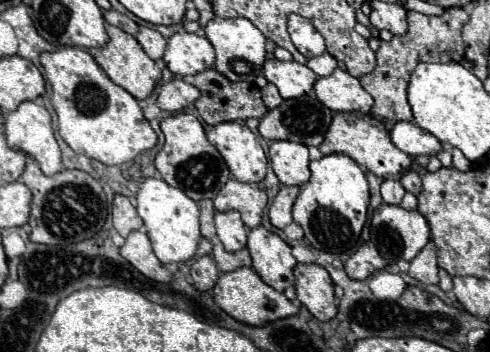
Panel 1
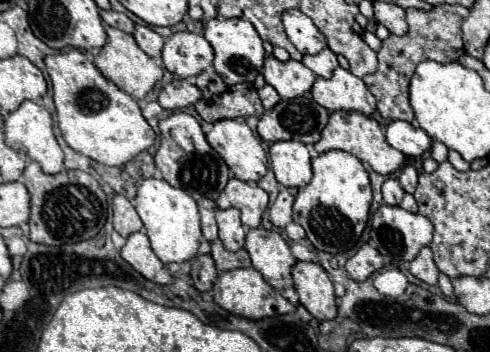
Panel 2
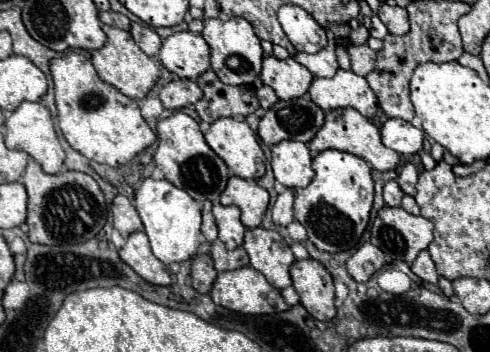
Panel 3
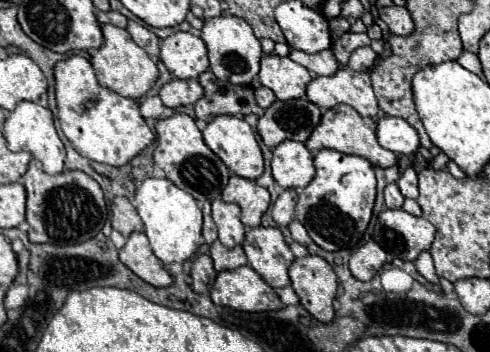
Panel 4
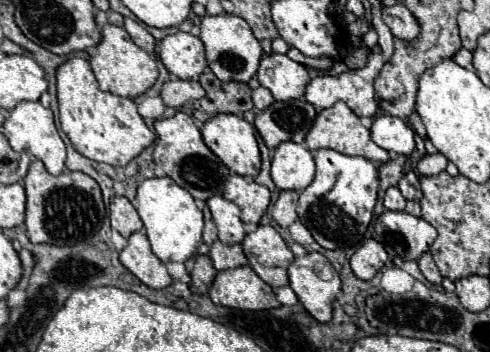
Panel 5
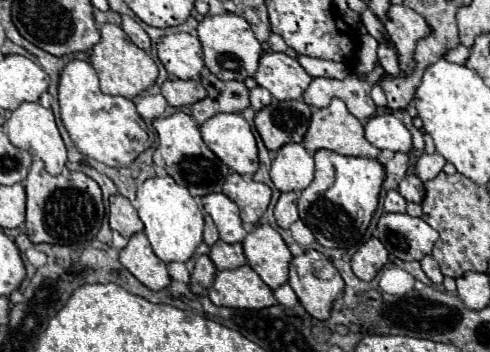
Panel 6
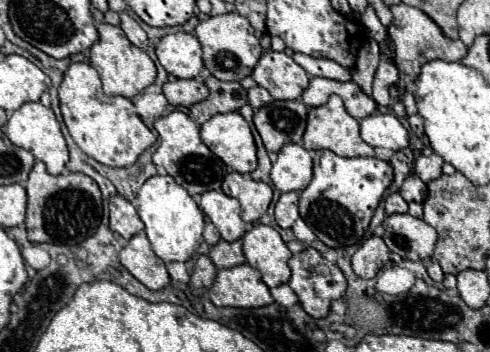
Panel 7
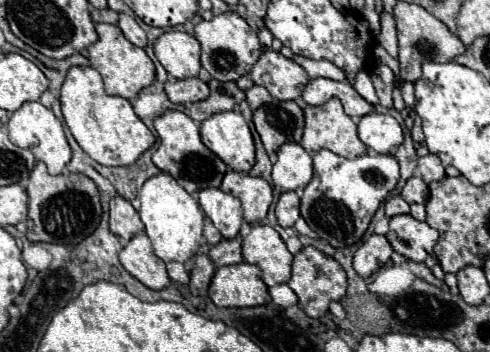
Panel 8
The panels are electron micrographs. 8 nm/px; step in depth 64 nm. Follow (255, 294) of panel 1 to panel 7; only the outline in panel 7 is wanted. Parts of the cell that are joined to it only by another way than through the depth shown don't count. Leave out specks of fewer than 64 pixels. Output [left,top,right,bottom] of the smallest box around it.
[208,264,274,308]

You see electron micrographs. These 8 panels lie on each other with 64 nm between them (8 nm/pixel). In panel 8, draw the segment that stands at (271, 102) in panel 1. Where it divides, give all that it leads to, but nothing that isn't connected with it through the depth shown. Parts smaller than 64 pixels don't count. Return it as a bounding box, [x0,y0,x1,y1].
[246,86,272,110]

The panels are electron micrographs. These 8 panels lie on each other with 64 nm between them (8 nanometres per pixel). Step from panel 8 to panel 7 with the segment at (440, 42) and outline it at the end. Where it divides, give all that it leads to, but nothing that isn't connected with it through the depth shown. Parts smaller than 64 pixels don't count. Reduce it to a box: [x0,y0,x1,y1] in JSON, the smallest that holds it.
[388,4,468,88]

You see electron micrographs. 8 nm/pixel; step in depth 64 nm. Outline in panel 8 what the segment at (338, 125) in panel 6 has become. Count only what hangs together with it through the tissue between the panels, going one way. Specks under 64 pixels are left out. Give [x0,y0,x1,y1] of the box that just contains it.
[300,98,368,158]

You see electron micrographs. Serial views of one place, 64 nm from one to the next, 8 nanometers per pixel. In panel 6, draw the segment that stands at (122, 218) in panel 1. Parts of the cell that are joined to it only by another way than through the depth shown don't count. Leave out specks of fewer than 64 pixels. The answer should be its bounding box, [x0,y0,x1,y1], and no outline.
[110,194,144,238]

